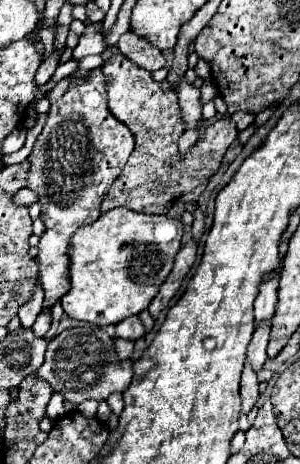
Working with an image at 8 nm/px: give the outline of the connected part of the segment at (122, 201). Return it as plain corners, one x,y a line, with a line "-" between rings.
115,54
105,62
103,74
107,82
109,110
117,120
127,124
127,128
135,136
135,150
131,152
119,178
111,184
109,192
105,194
101,202
101,212
125,206
145,214
165,214
173,200
193,190
219,170
223,154
237,138
237,128
229,118
213,122
199,140
199,146
193,146
185,154
185,158
179,158
177,140
183,134
183,126
179,118
175,90
169,88
167,94
163,90
163,84
151,78
151,72
139,68
121,54

